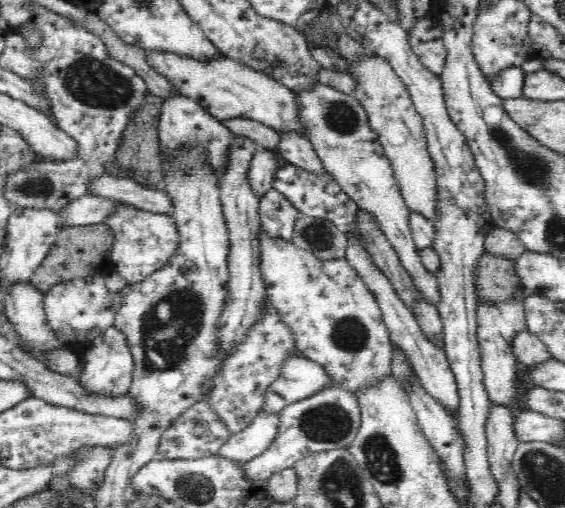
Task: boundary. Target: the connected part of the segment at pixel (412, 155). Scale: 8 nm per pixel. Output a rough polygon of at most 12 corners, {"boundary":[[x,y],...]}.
{"boundary":[[383,57],[348,63],[408,210],[434,222],[422,116]]}

